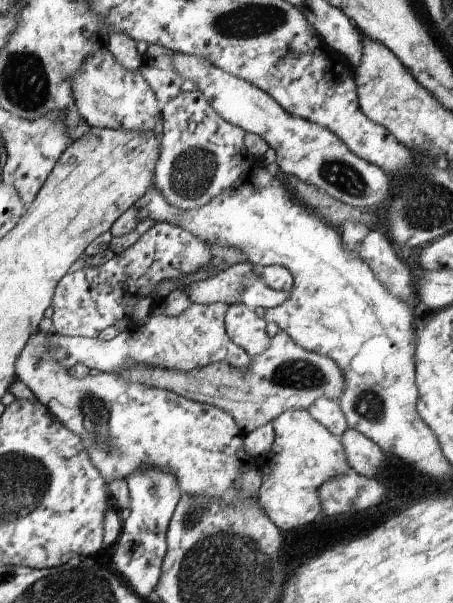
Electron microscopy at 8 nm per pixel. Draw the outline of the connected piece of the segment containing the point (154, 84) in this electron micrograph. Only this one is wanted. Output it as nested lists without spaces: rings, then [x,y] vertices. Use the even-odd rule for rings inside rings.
[[[149,45],[139,68],[147,83],[154,89],[158,100],[164,103],[182,93],[180,86],[185,82],[178,73],[174,73],[176,69],[172,65],[172,53],[178,52],[172,52],[162,45]]]

